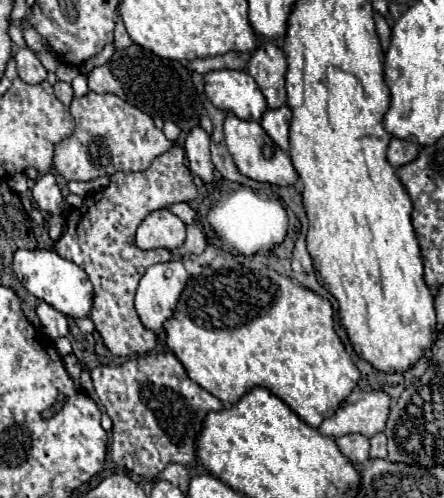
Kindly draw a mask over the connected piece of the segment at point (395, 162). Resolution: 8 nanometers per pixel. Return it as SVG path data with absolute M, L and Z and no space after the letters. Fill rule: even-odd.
M392 137L390 145L388 145L388 161L394 169L414 161L418 155L418 147L412 141L404 141L404 139L396 139Z

